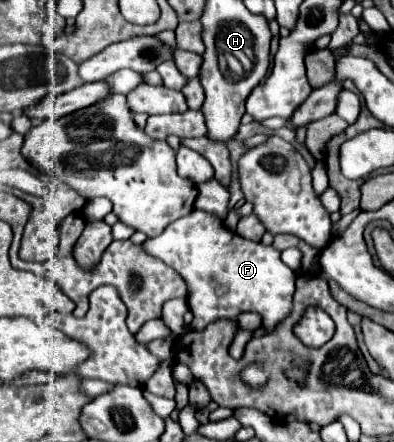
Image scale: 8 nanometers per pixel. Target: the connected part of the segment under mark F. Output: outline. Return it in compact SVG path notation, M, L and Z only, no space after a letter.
M193 210L189 216L171 222L163 230L163 234L147 238L143 242L143 250L163 260L167 266L179 272L181 278L187 280L187 304L193 312L193 322L191 322L193 330L203 330L215 320L231 320L239 324L237 320L243 312L257 312L261 316L261 328L265 328L267 334L273 334L277 324L291 314L293 294L295 294L295 274L281 262L281 254L273 246L265 246L261 242L237 236L223 224L219 216L211 212Z

